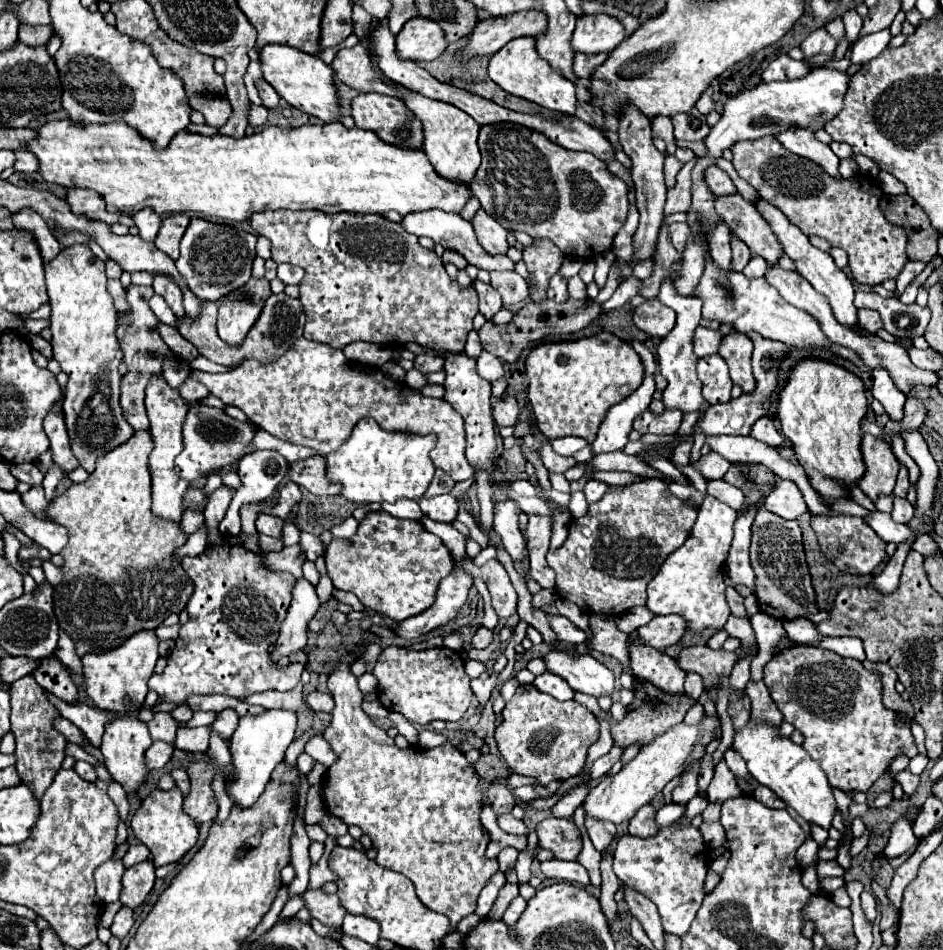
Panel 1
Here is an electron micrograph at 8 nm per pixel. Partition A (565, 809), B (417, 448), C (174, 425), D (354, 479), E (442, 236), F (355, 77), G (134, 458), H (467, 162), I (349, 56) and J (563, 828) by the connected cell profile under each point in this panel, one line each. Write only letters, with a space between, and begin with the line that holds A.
A
B D
C
E
F I
G
H
J

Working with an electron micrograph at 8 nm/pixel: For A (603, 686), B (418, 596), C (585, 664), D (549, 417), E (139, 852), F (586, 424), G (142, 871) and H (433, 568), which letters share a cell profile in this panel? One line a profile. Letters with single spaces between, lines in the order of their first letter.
A C
B H
D F
E
G

